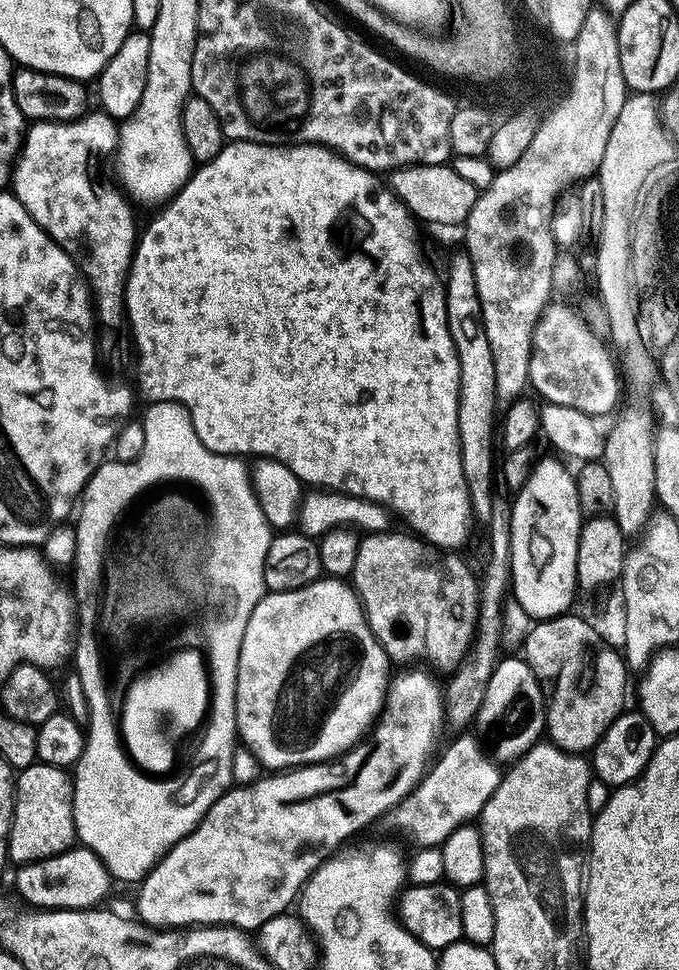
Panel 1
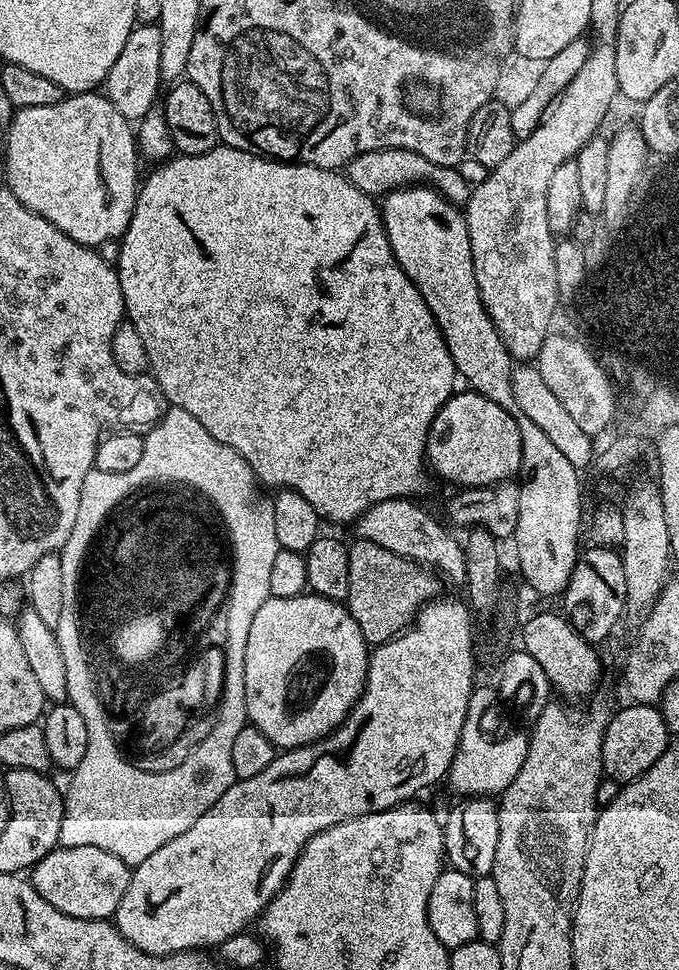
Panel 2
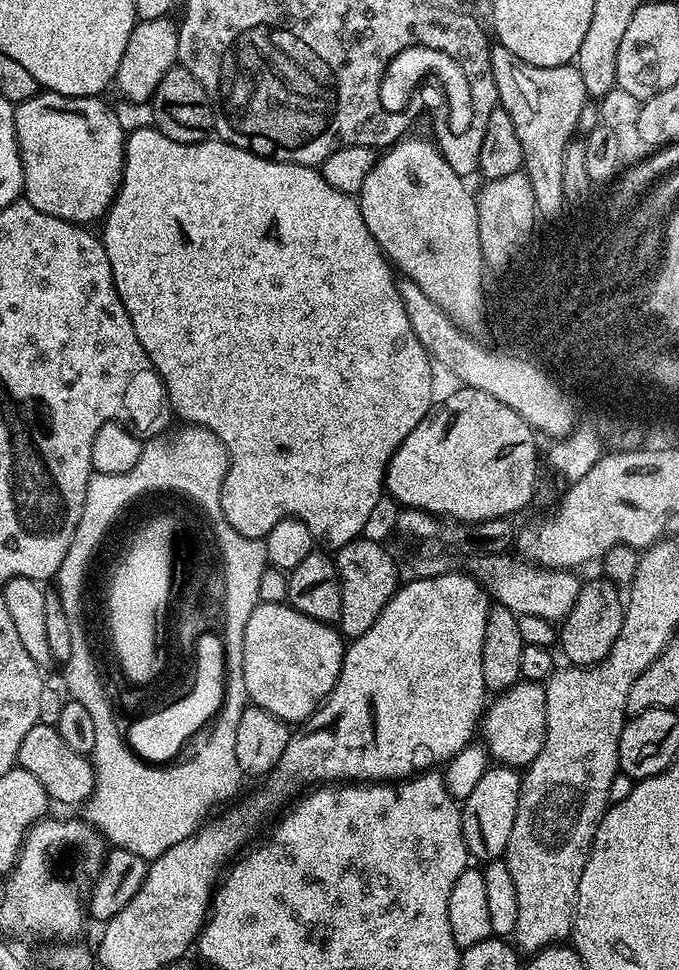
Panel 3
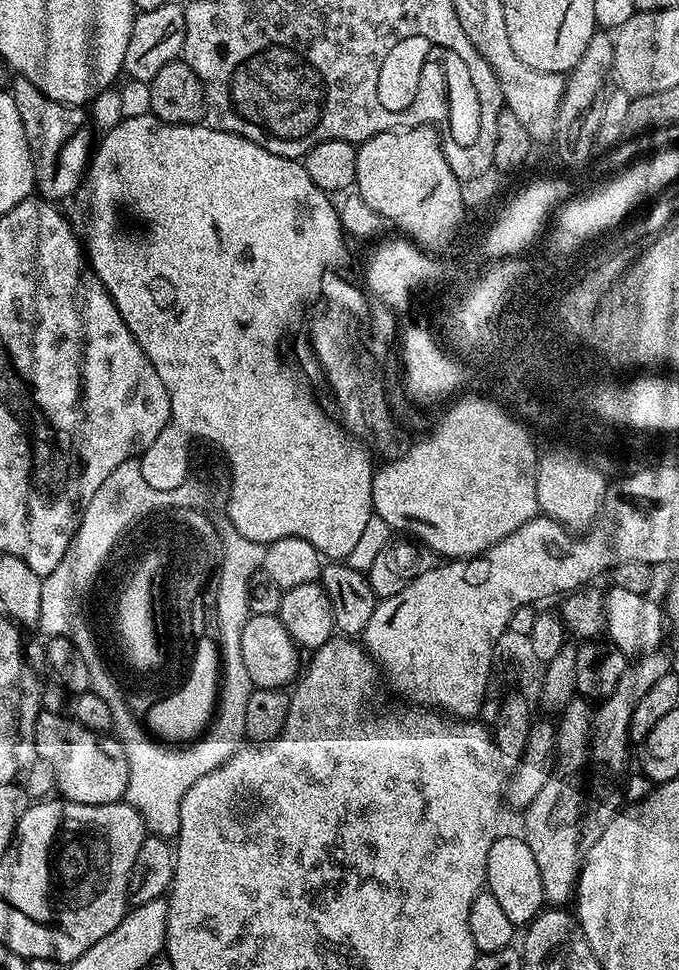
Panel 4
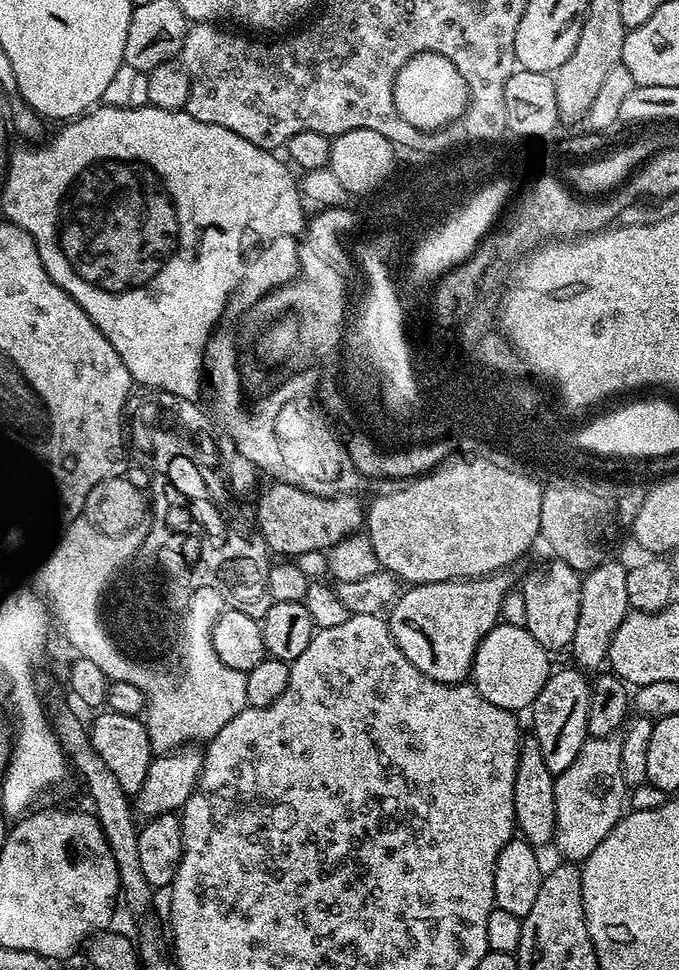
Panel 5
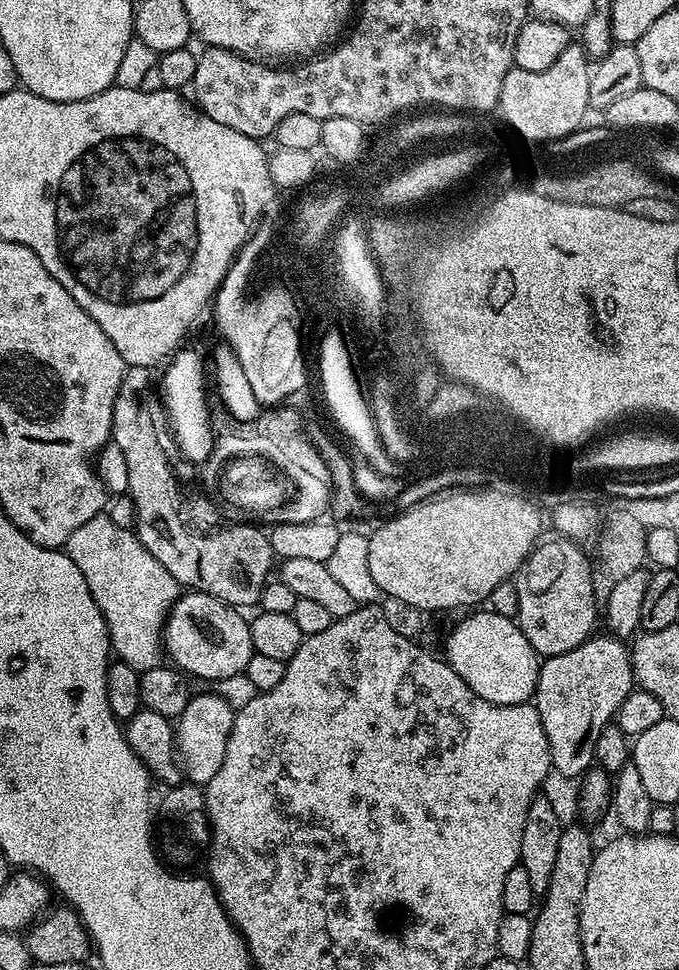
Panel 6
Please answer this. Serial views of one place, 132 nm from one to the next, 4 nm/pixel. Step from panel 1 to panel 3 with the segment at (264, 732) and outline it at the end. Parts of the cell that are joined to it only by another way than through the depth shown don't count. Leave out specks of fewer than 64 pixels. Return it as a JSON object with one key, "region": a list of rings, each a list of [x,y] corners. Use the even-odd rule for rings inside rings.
{"region":[[[287,603],[257,604],[244,631],[244,681],[249,701],[289,726],[299,725],[334,690],[345,651],[345,637],[331,623],[310,618]]]}

